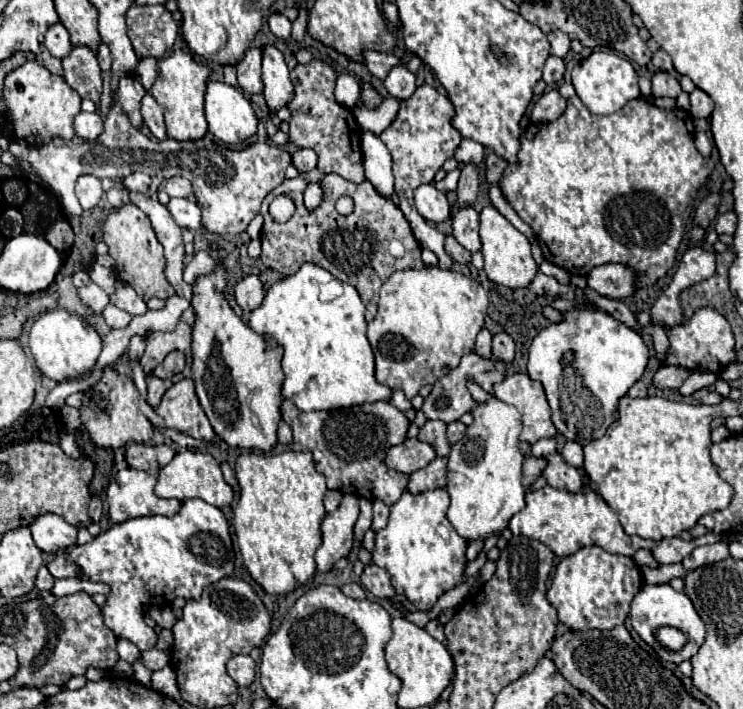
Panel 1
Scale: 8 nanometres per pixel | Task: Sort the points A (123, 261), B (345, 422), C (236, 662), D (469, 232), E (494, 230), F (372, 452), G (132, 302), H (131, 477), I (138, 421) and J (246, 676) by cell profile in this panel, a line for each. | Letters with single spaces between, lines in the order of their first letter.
A
B F
C J
D
E
G
H
I

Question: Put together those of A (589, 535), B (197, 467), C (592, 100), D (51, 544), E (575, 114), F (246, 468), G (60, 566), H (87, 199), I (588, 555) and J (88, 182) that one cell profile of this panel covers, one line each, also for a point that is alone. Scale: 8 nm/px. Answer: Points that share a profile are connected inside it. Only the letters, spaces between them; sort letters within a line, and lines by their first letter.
A
B
C
D
E
F
G
H J
I

